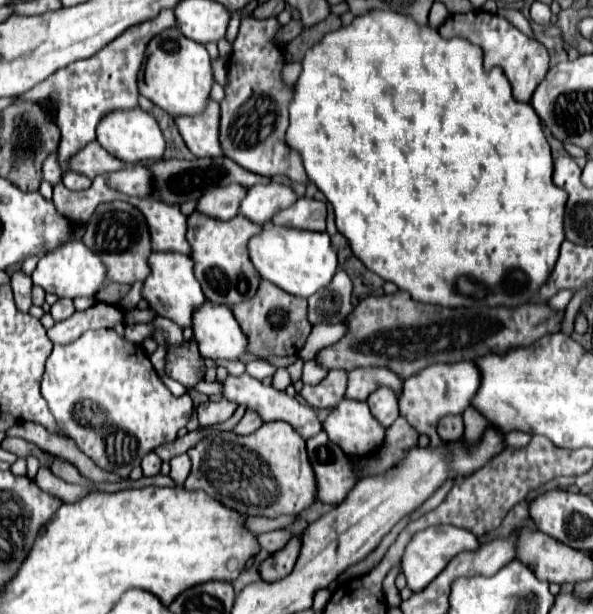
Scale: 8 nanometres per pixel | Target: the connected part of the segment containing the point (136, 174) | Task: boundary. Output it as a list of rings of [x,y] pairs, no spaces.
[[[124,167],[122,171],[106,175],[108,183],[114,189],[120,189],[132,197],[148,197],[150,195],[150,171],[144,167]]]

